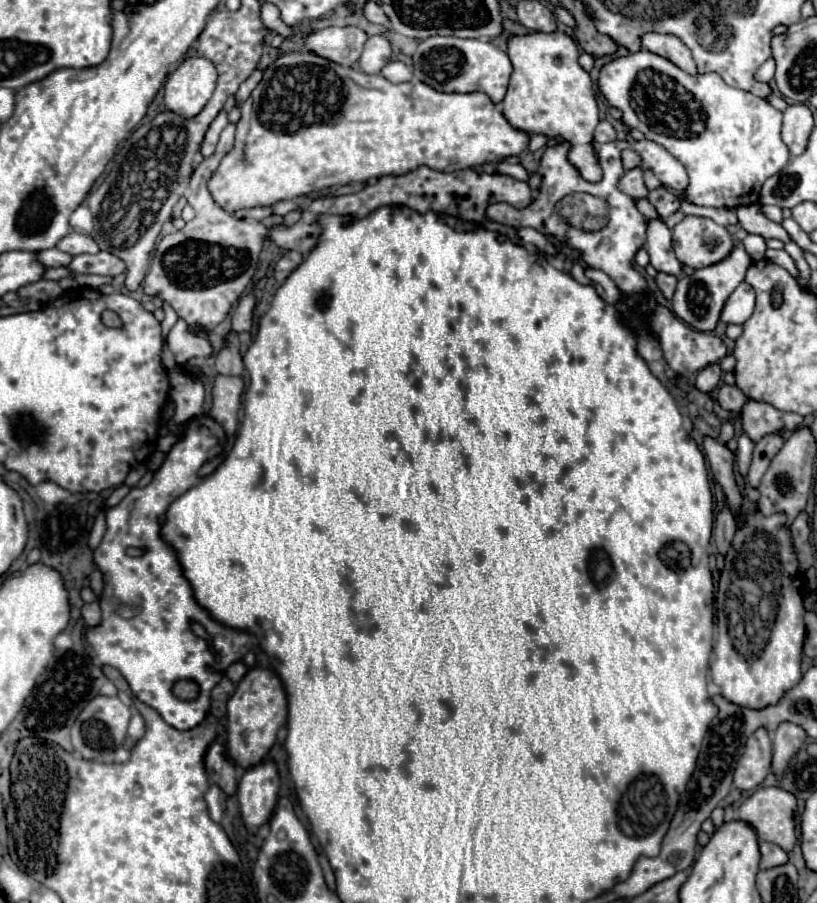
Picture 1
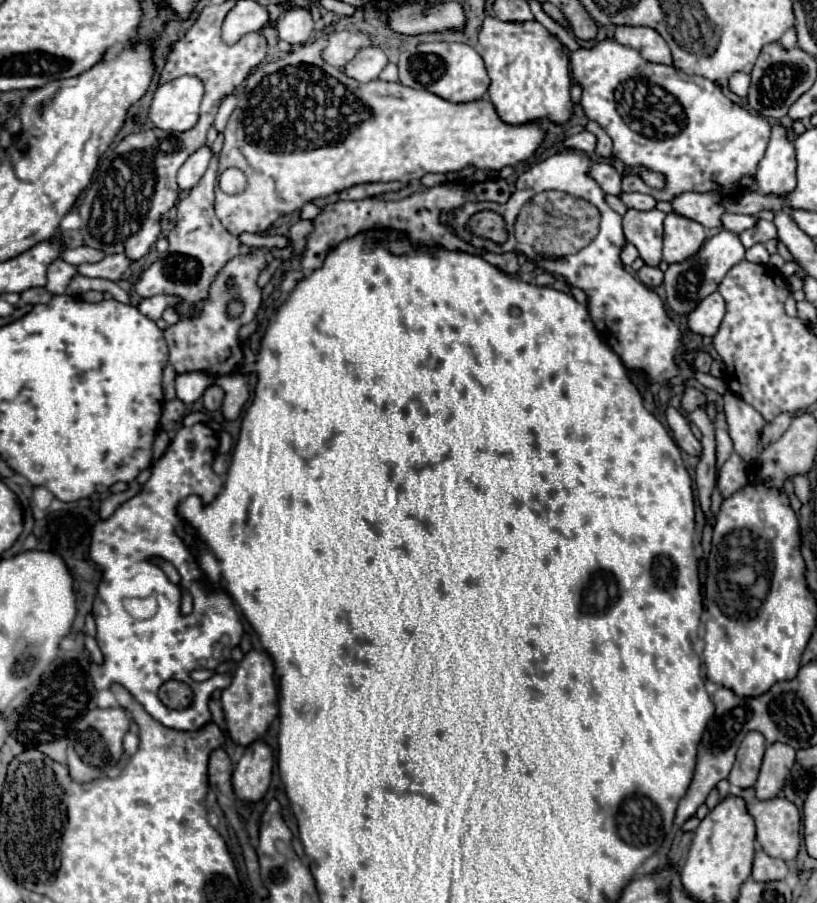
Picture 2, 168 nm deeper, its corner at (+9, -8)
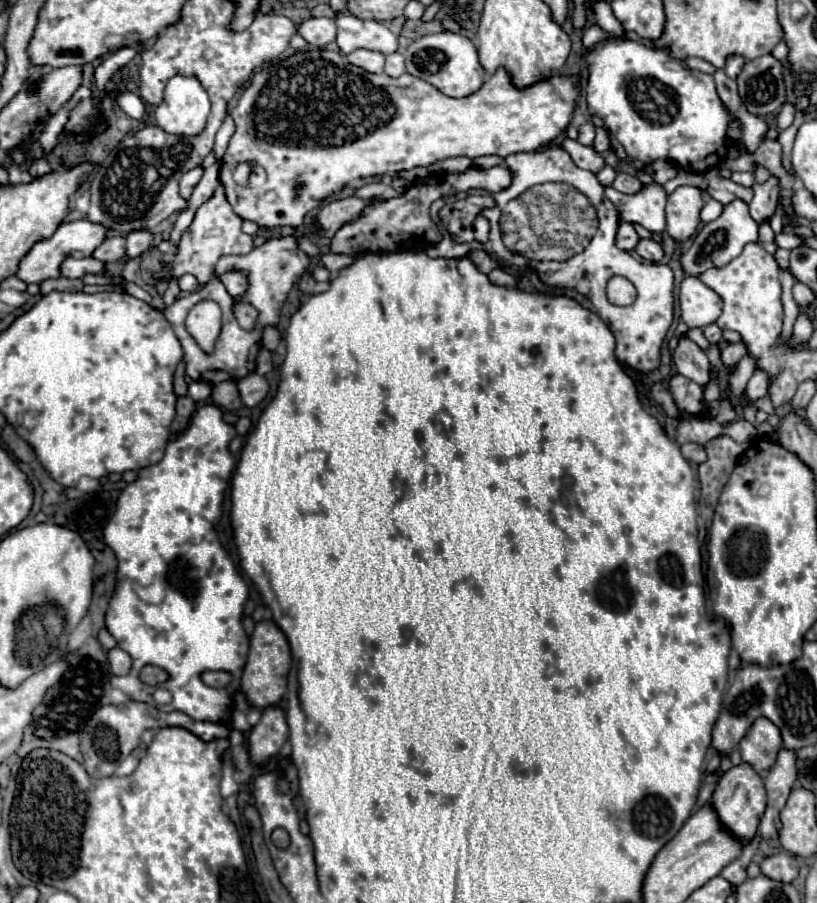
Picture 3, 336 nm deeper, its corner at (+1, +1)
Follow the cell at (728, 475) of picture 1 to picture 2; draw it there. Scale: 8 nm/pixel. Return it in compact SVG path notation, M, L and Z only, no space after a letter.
M672 406L666 410L666 418L668 418L668 426L670 426L670 430L672 430L674 440L678 442L678 446L684 452L688 452L690 456L698 456L700 458L702 456L702 444L692 434L688 420L676 408L672 408Z

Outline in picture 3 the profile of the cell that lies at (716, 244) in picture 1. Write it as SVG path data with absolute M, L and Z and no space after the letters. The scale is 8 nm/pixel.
M678 187L668 195L666 231L674 241L686 241L698 229L698 213L704 205L698 187Z

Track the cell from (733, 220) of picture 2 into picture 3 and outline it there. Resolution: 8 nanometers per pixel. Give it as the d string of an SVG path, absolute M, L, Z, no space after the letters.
M708 199L708 201L704 203L702 211L700 211L700 219L702 219L704 223L710 223L710 221L718 219L720 213L722 213L722 203L718 203L718 201L714 201L714 199Z

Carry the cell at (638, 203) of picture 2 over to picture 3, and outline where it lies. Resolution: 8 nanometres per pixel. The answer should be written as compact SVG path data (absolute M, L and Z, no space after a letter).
M618 173L616 179L614 179L614 183L612 183L612 187L616 191L620 191L620 193L632 195L632 193L638 193L642 189L642 183L638 181L638 177L634 177L630 173Z

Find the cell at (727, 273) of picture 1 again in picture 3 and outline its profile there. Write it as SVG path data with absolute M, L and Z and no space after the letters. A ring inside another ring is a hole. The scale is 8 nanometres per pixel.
M734 199L728 205L724 205L724 211L716 221L706 223L696 233L696 237L692 239L692 247L682 255L684 271L686 271L686 275L698 277L698 273L704 273L710 267L722 267L722 265L730 263L734 257L738 257L742 253L744 245L752 243L752 241L758 241L758 223L750 217L748 205L740 199ZM716 231L724 231L724 237L718 235Z

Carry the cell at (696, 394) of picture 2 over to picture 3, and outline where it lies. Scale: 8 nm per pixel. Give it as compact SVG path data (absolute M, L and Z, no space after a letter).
M672 375L670 383L668 383L668 391L674 397L674 403L678 405L678 409L682 413L688 415L698 415L702 411L702 403L704 403L704 395L702 395L702 387L682 375Z

